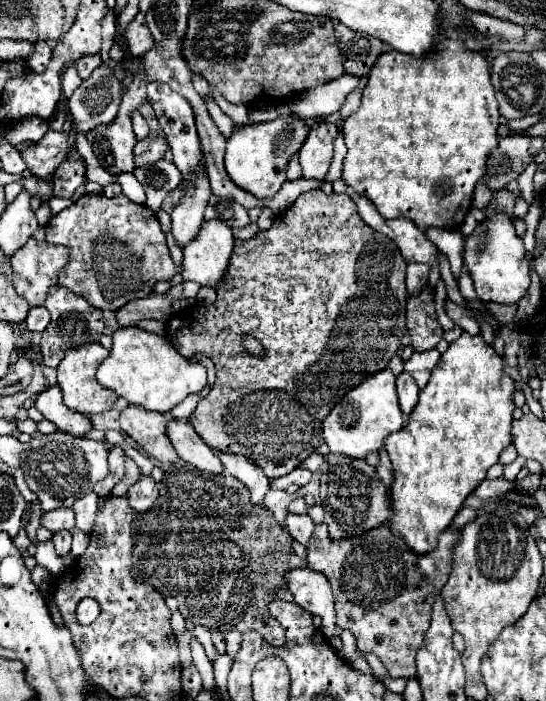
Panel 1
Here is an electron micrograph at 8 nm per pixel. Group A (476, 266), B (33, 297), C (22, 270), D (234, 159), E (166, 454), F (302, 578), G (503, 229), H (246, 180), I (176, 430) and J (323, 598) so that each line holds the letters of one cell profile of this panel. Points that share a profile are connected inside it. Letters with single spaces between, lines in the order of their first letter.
A G
B C
D H
E
F J
I

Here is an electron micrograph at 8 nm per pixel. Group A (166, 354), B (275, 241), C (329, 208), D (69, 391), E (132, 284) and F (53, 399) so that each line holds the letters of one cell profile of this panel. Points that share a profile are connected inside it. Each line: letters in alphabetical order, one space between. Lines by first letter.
A
B C
D
E
F

